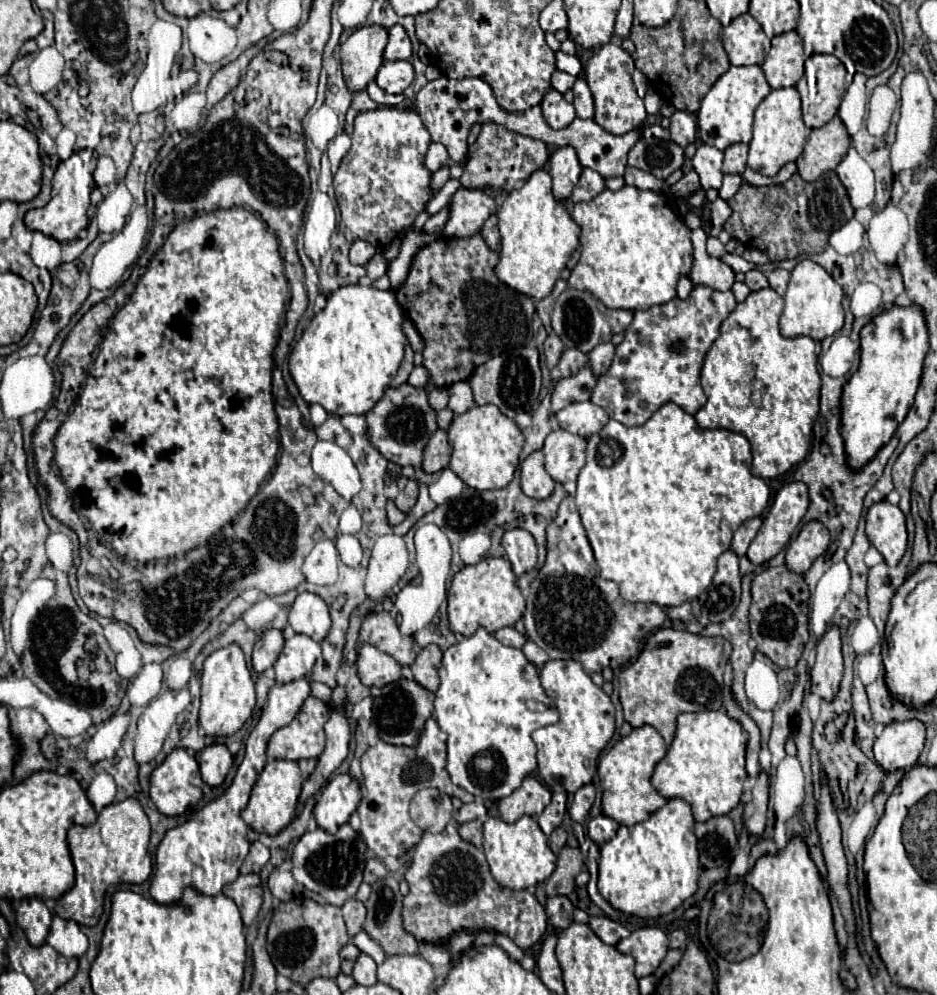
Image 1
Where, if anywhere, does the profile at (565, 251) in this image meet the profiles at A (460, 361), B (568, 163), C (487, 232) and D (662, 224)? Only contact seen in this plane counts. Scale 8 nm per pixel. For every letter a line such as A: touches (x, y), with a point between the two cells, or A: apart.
A: touches (508, 284)
B: touches (551, 186)
C: touches (499, 233)
D: touches (576, 223)

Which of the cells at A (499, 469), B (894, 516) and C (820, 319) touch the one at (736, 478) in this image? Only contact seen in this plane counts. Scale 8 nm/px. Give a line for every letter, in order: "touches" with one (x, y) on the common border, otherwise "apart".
A: apart
B: apart
C: apart

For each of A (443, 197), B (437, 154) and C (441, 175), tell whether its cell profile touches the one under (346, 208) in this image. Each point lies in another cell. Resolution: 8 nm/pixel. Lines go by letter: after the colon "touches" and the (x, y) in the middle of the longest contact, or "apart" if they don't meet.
A: touches (429, 201)
B: touches (424, 159)
C: touches (430, 183)

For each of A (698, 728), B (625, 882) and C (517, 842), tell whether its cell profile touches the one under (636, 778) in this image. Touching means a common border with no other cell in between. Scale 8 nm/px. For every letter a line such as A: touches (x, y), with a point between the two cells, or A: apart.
A: touches (652, 774)
B: touches (645, 819)
C: apart

